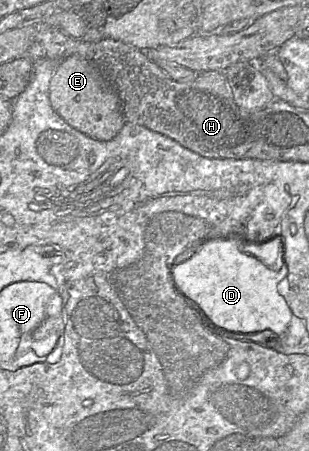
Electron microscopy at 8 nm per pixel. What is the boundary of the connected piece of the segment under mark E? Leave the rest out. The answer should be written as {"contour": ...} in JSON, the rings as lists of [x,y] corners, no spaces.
{"contour":[[[79,55],[62,60],[50,81],[49,100],[53,110],[70,126],[99,141],[112,140],[126,124],[118,94]]]}

